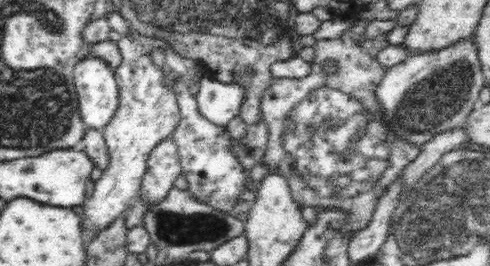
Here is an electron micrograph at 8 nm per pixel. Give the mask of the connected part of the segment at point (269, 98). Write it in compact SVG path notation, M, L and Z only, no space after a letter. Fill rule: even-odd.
M359 20L347 27L346 32L344 32L342 36L338 36L338 38L332 38L330 40L316 40L316 42L312 44L314 56L309 62L310 74L300 79L274 79L260 98L261 120L267 125L269 133L267 148L262 160L260 160L260 163L268 169L268 174L278 174L286 178L288 187L290 188L290 195L293 199L295 199L295 202L299 205L300 210L306 207L312 207L312 209L317 212L324 211L325 208L336 208L342 209L343 211L346 210L346 212L350 213L350 228L357 231L361 231L370 222L370 220L372 220L371 216L376 210L379 198L387 191L387 188L392 183L400 180L405 166L408 166L408 164L410 164L410 162L412 162L422 150L420 144L412 144L404 139L400 139L400 136L398 136L394 130L390 131L388 122L384 120L384 114L382 114L382 104L378 104L377 102L376 89L381 83L381 79L384 78L388 68L378 60L377 56L380 51L383 51L384 48L391 45L387 39L389 33L378 34L378 36L374 36L372 39L366 38L366 27L366 22ZM328 58L336 60L339 66L338 72L332 76L328 76L322 69L322 62L324 62L324 60L328 60Z

